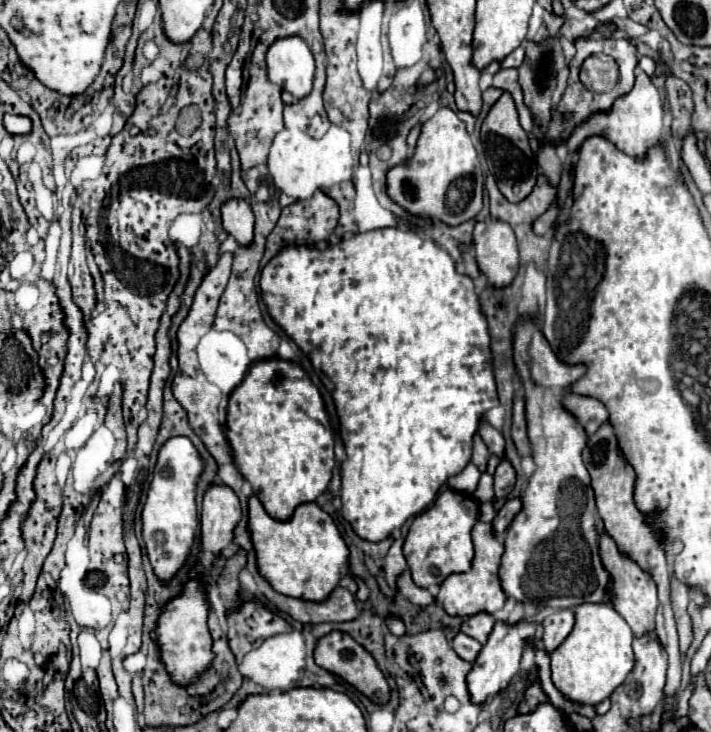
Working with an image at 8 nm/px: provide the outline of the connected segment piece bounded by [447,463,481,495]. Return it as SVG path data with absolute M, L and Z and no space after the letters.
M469 463L461 473L457 473L457 475L453 475L453 477L449 477L447 485L449 485L451 489L459 491L459 493L469 493L469 495L473 495L473 493L475 493L475 489L477 489L479 477L481 477L479 469L477 469L473 463Z

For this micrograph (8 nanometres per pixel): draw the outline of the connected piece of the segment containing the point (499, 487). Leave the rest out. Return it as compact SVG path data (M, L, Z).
M501 459L495 471L495 497L507 497L515 485L515 469L507 459Z

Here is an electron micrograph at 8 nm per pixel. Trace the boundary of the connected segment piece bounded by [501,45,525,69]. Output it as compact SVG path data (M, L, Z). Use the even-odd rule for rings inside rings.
M525 45L517 47L511 55L507 55L503 61L501 61L501 67L507 69L507 67L519 67L523 63L523 57L525 57Z

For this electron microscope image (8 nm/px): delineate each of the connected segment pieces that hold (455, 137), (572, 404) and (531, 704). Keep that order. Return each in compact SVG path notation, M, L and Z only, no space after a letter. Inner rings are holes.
M439 107L439 111L427 119L421 127L421 135L409 165L397 165L387 173L387 193L403 209L421 217L435 217L447 225L459 225L473 219L483 205L483 173L477 151L473 147L471 135L467 133L465 123L449 107Z
M567 391L563 397L563 405L567 411L571 411L579 419L579 423L585 427L587 435L593 435L609 419L609 411L595 397L585 397L585 395Z
M535 679L535 681L533 681L533 685L527 689L523 703L519 705L519 713L533 711L533 709L535 709L535 707L537 707L541 701L547 701L547 695L541 691L541 687L539 687L539 681Z

